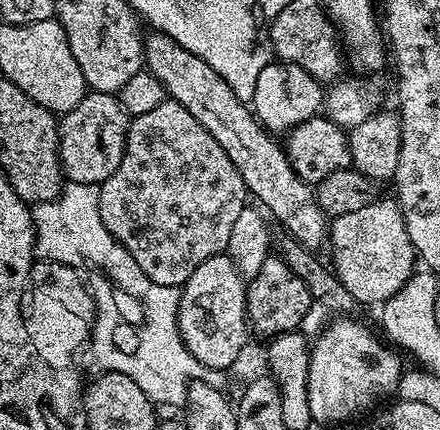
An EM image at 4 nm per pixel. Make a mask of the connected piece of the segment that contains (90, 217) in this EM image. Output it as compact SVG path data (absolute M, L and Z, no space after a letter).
M69 182L54 202L36 203L32 212L33 231L37 237L36 257L41 260L59 261L60 264L69 265L87 276L87 285L92 291L96 306L91 335L93 358L98 366L96 369L131 376L131 380L135 380L135 384L139 384L139 388L143 388L145 395L155 404L166 402L169 406L184 407L189 397L189 384L202 377L203 367L183 344L177 327L177 309L181 299L178 287L155 284L155 280L151 280L147 272L143 272L143 268L135 264L131 252L120 246L115 236L107 232L107 228L103 228L103 220L99 216L97 186Z

